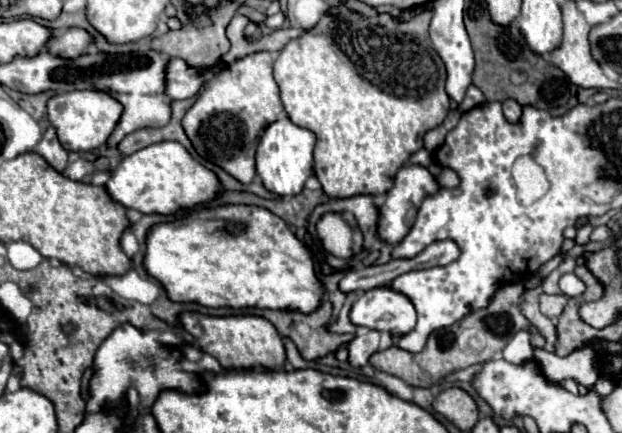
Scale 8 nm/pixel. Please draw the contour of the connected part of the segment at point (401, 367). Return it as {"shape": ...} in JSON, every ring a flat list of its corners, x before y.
{"shape":[[520,281,518,283,506,283,498,289,498,293,494,295,494,299,490,301,488,307,476,309,476,311,468,313,464,319,456,321,454,325,448,325,448,327,434,331,428,337,426,347,420,353,408,353,408,351,402,351,402,349,392,345,386,351,372,353,368,363,374,369,396,375,414,387,432,387,434,383,444,379,448,373,454,373,458,369,466,369,474,363,490,361,522,329,526,329,526,331,530,331,530,335,534,335,536,347,544,347,546,339,538,333,538,329,520,311,522,291,524,291,524,285]]}

